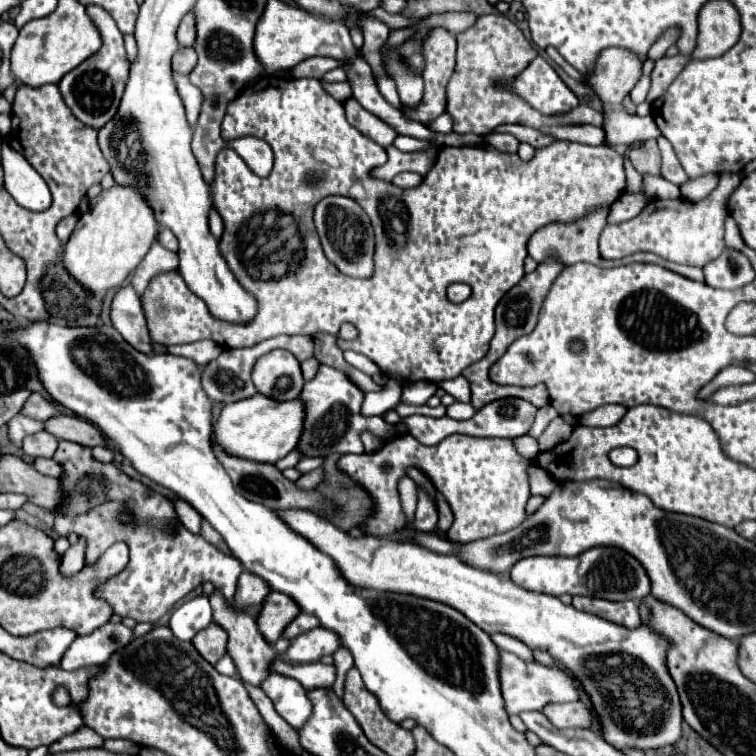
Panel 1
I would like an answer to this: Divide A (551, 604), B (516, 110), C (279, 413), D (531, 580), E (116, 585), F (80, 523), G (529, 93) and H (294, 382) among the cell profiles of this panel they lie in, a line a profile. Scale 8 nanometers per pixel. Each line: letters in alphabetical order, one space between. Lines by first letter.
A
B
C
D
E F
G
H

